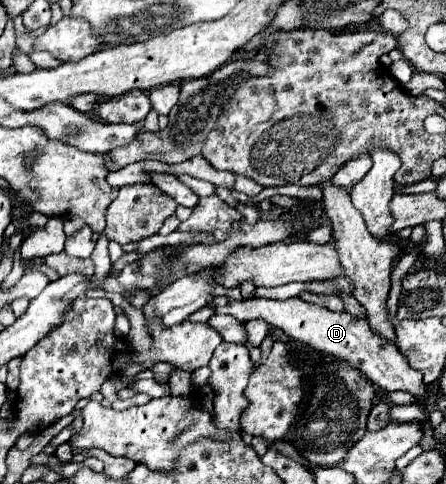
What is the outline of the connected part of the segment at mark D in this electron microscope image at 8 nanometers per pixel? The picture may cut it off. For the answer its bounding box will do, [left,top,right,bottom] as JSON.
[215,296,425,396]

